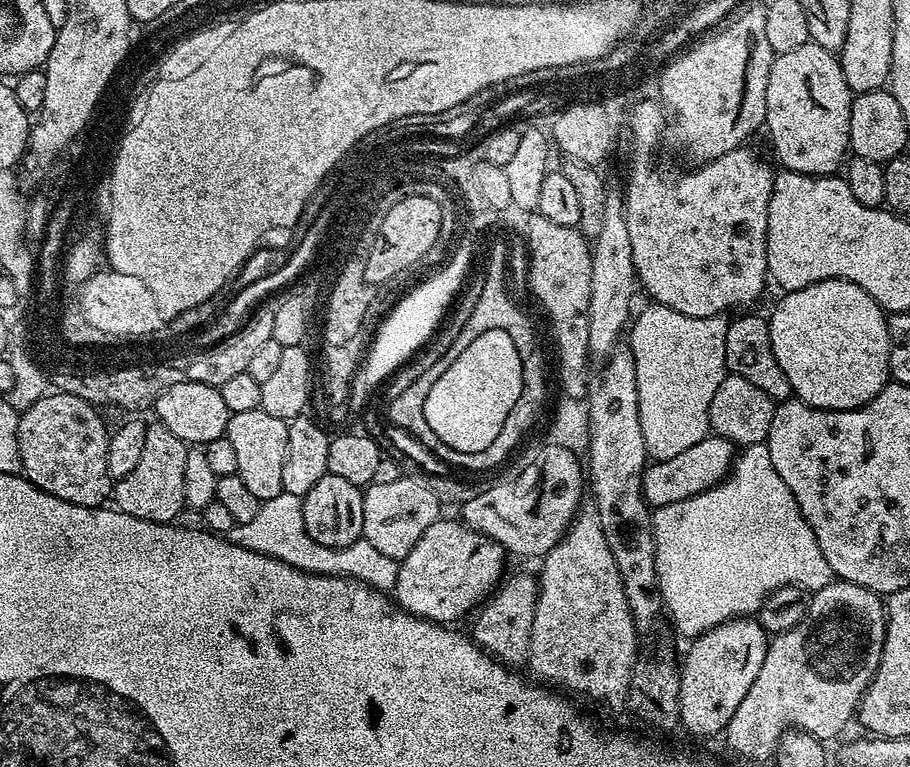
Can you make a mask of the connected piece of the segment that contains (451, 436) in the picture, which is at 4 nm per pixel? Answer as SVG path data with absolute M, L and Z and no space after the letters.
M500 330L488 331L488 336L479 337L466 346L457 361L448 367L446 375L440 379L440 384L433 387L431 394L426 394L426 420L432 424L440 437L456 444L456 448L481 448L491 436L502 434L502 426L511 416L518 402L518 394L522 394L522 370L524 356L514 338Z

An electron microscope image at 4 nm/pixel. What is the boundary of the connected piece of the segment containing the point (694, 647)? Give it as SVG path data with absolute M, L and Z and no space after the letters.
M756 618L727 620L701 636L695 637L680 668L680 722L683 731L692 736L716 736L725 731L734 718L742 698L758 678L758 670L766 658L769 633Z

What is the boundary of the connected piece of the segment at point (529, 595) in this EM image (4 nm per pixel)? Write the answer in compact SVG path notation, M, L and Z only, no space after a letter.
M520 572L517 576L510 576L503 581L504 586L502 584L497 587L475 613L476 621L472 624L470 635L489 656L495 656L501 664L520 666L528 659L530 634L534 630L534 610L540 586L535 575L527 576L526 573Z

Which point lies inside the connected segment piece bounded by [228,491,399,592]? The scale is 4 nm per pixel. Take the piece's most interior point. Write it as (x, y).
(278, 530)

